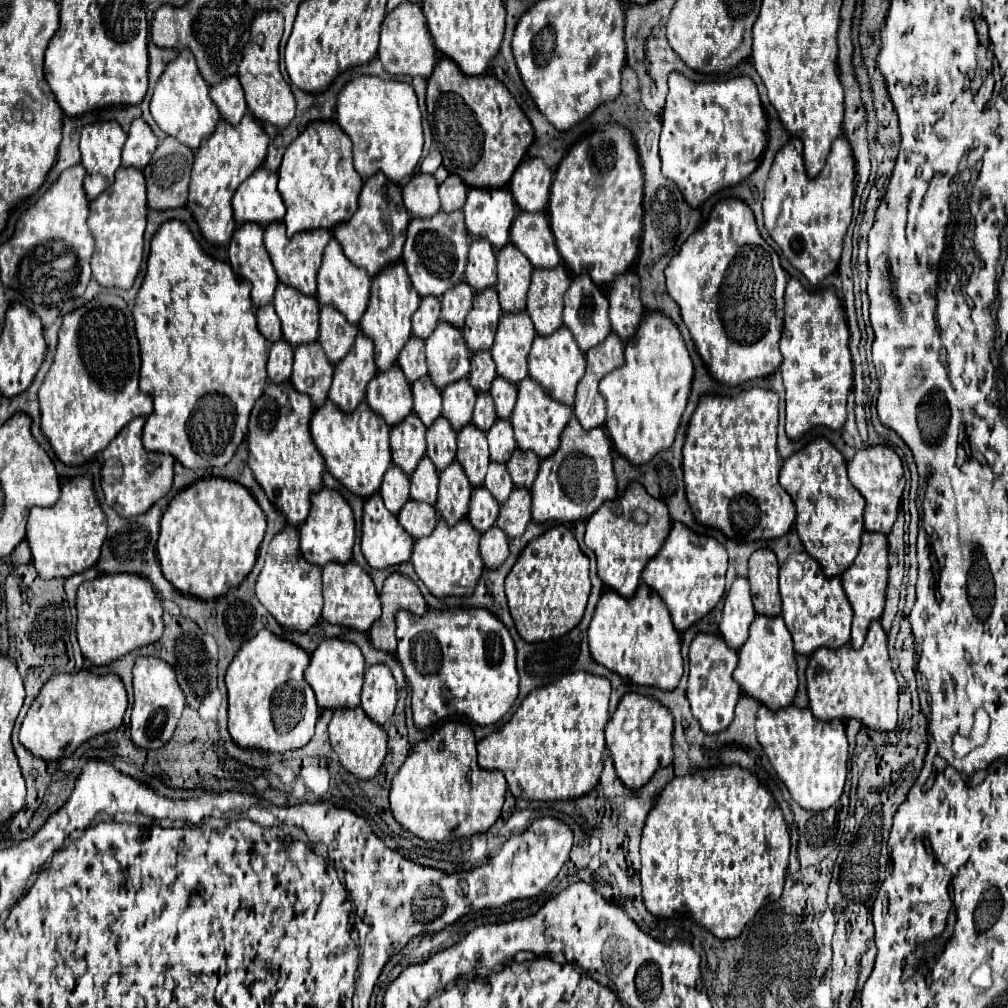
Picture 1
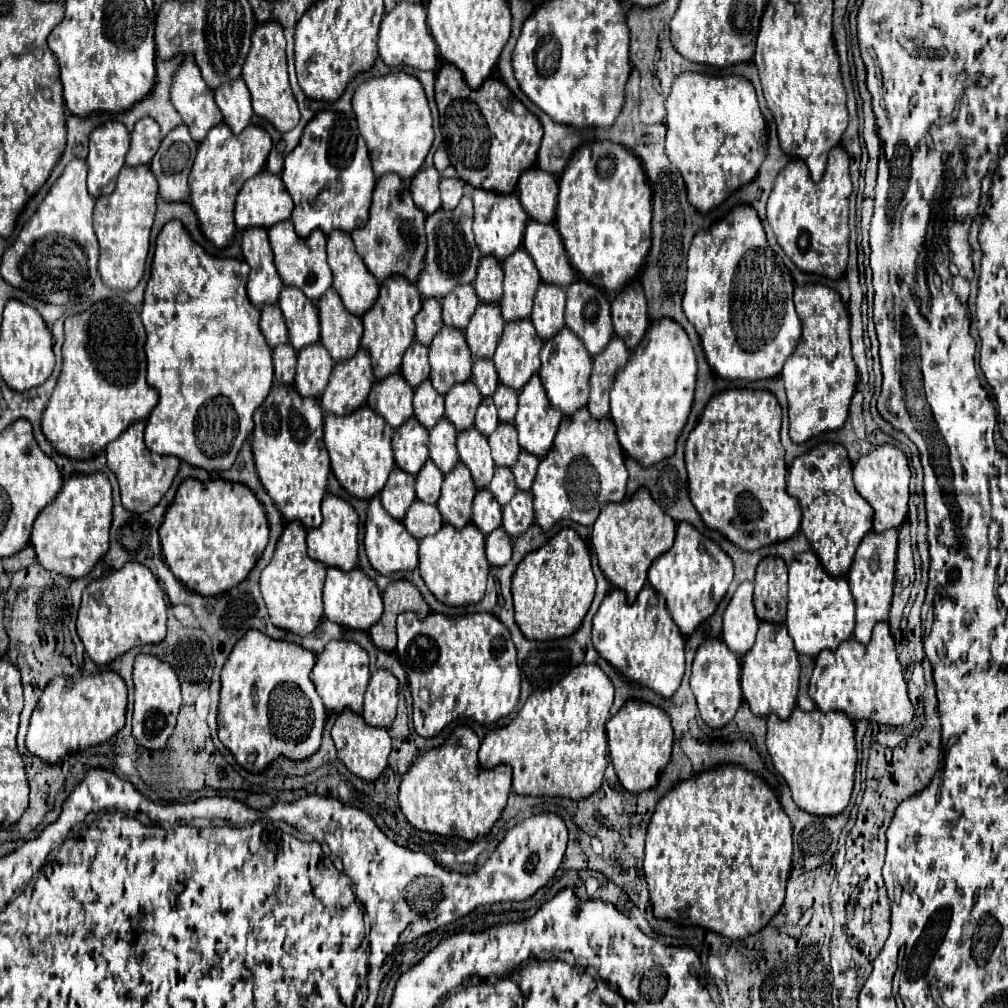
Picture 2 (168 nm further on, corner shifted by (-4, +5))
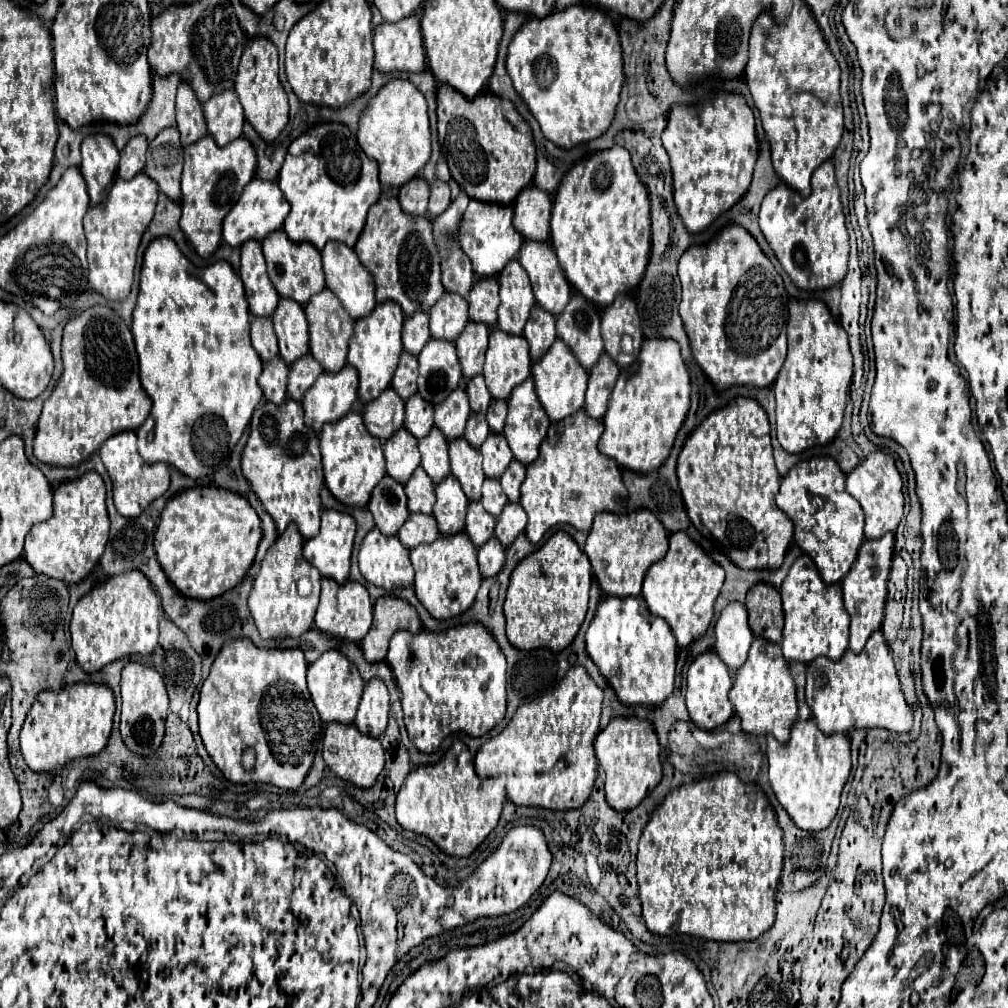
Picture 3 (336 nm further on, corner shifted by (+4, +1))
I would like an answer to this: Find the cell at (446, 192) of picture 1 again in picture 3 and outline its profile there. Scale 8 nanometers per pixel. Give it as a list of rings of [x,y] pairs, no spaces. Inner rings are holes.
[[[437,179],[433,185],[431,185],[431,199],[429,199],[429,217],[437,217],[441,215],[451,203],[451,197],[449,197],[449,185],[441,179]]]

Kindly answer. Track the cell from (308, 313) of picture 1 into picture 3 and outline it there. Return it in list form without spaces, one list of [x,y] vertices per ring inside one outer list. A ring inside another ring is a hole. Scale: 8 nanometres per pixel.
[[[281,299],[271,319],[279,339],[279,355],[287,365],[309,353],[307,317],[297,301]]]

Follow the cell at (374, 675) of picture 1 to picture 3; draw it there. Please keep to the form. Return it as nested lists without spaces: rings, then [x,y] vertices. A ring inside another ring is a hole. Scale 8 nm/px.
[[[369,681],[363,691],[363,699],[359,703],[359,711],[355,717],[355,727],[369,737],[379,739],[385,733],[389,719],[389,691],[383,681]]]

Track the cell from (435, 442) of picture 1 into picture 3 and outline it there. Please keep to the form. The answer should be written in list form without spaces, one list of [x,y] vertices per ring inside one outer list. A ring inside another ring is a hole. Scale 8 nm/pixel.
[[[433,427],[427,437],[419,441],[421,451],[421,467],[437,485],[443,477],[449,477],[449,441],[441,437],[441,431]]]

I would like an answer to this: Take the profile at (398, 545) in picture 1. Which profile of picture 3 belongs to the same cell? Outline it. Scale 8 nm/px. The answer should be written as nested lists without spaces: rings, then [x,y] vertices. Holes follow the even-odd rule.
[[[375,529],[367,533],[359,549],[361,575],[383,589],[401,589],[413,585],[413,567],[409,549],[397,537],[385,537]]]

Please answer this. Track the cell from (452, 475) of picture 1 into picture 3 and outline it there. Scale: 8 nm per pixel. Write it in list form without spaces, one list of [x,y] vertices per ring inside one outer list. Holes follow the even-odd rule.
[[[453,475],[445,477],[439,485],[435,485],[435,493],[437,493],[437,501],[433,507],[433,517],[439,523],[441,535],[461,533],[465,527],[465,513],[469,501],[459,481]]]

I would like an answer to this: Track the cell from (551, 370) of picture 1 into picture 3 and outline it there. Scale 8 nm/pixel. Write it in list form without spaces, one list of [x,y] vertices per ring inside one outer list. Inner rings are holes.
[[[557,339],[551,345],[551,349],[545,353],[545,357],[533,365],[533,379],[535,379],[535,389],[539,395],[539,401],[551,421],[565,419],[565,417],[577,413],[585,405],[587,371],[581,367],[581,363],[573,357],[571,349],[561,339]]]

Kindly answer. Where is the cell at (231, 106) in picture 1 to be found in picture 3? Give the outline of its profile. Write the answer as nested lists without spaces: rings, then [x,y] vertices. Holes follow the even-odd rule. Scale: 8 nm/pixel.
[[[233,89],[213,95],[203,105],[203,115],[207,121],[209,135],[215,139],[219,147],[225,147],[229,141],[241,135],[245,117],[243,117],[243,107],[239,103],[239,97],[235,95]]]

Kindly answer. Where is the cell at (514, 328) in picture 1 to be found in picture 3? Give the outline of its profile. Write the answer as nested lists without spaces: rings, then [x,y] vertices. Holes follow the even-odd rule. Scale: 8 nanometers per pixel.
[[[495,327],[485,355],[485,383],[493,399],[507,399],[531,375],[531,357],[525,337],[509,335]]]

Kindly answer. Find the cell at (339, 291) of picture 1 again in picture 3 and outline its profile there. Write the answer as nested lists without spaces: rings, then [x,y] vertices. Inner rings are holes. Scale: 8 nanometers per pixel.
[[[329,241],[325,245],[325,249],[321,251],[323,255],[323,269],[325,269],[325,283],[327,287],[341,299],[341,303],[345,305],[345,311],[353,317],[353,319],[361,319],[365,315],[369,315],[375,307],[375,283],[371,273],[367,271],[367,267],[359,261],[357,253],[347,247],[345,243],[337,243],[337,241]]]

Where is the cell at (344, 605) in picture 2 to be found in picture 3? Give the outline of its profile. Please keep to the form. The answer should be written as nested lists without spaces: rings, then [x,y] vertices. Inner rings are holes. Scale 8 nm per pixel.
[[[333,579],[321,581],[321,601],[315,615],[315,625],[319,631],[359,643],[371,627],[371,617],[373,617],[373,605],[371,605],[367,589],[361,583],[347,581],[345,585],[337,585],[337,581]]]

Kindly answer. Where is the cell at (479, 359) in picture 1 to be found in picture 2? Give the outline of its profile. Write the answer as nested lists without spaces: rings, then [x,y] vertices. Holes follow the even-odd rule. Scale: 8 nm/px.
[[[475,359],[471,379],[483,397],[493,395],[499,385],[499,377],[497,377],[497,371],[495,371],[495,365],[491,359]]]

